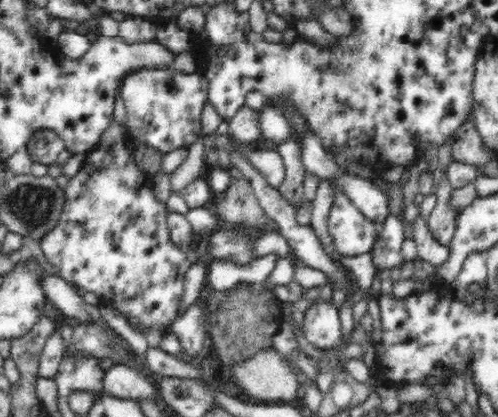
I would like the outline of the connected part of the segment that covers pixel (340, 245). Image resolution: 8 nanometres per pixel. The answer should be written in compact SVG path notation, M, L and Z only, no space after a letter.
M329 180L329 184L335 192L335 200L329 210L327 226L336 251L344 256L370 252L379 238L380 224L363 216L349 196L337 190L333 180Z

